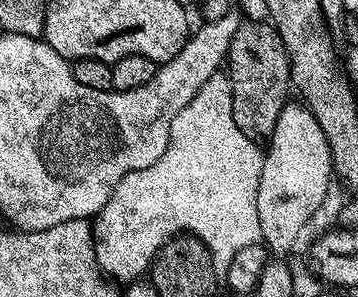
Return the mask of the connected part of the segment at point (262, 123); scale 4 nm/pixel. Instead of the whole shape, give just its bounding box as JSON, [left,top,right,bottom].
[228,20,292,140]

